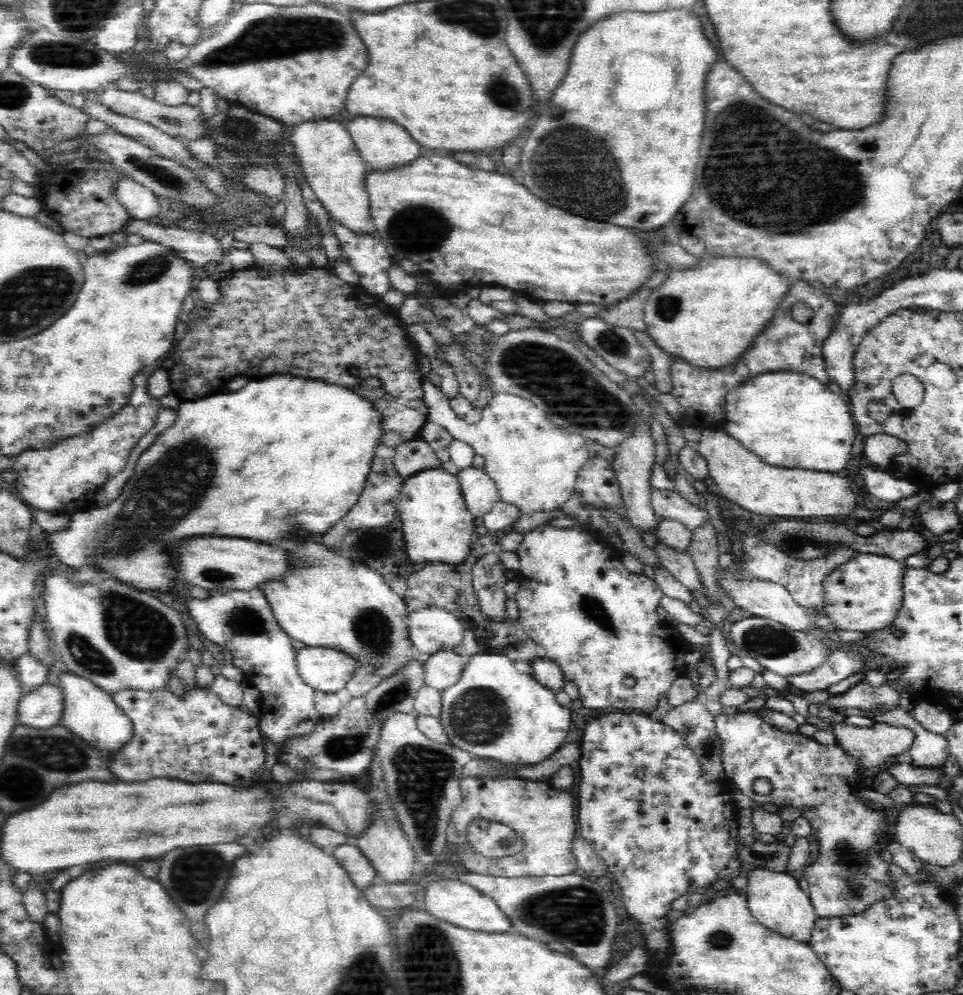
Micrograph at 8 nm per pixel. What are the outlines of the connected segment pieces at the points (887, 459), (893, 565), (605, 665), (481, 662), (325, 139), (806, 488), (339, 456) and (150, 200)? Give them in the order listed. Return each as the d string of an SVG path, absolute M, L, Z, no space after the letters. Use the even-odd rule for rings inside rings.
M873 434L865 437L865 456L870 465L885 469L892 466L894 457L907 449L907 443L889 434Z
M860 554L854 559L841 564L832 574L824 578L825 606L824 614L832 620L836 627L842 630L857 630L858 632L876 632L887 628L895 621L900 606L904 602L904 570L903 561L879 556L878 554Z
M544 523L523 536L524 540L515 552L521 563L518 571L520 588L514 594L519 623L529 638L546 650L546 658L560 666L565 680L576 683L579 690L577 704L584 704L586 708L610 708L610 712L654 712L662 694L670 690L677 678L686 676L689 667L685 657L694 650L680 637L674 625L660 621L656 614L664 594L655 579L625 569L622 565L625 552L610 545L601 533L589 526ZM626 676L634 676L636 686L624 682Z
M476 654L455 685L441 691L442 710L439 716L450 743L482 759L504 764L536 765L546 760L565 743L572 726L570 709L556 701L556 693L542 685L532 674L518 672L505 654Z
M321 118L286 126L289 129L288 140L294 146L295 158L303 169L305 181L332 220L356 233L377 235L371 217L371 199L366 189L367 176L373 168L357 152L348 129L340 124L344 120L336 118Z
M724 428L703 429L701 439L692 446L705 458L710 476L709 483L715 492L733 504L740 504L740 508L746 508L746 512L756 512L758 516L846 516L848 512L853 512L852 508L856 506L856 496L848 488L846 478L824 471L785 469L768 464L736 438L728 435Z
M276 373L274 376L260 377L258 380L249 379L248 384L238 390L227 390L214 394L214 396L202 396L192 402L179 404L176 420L172 426L163 430L156 440L140 455L137 460L133 475L126 482L121 495L112 501L106 508L90 509L90 512L76 512L72 515L71 524L63 532L50 534L50 546L58 554L58 558L74 568L76 572L84 565L100 566L100 571L110 572L118 584L129 586L134 590L160 590L168 592L174 590L174 582L170 580L174 574L168 574L166 568L170 566L170 555L168 551L162 550L162 544L176 542L186 536L196 534L214 534L214 536L230 536L231 538L244 538L246 540L282 540L292 530L304 530L316 535L324 535L328 528L334 526L348 511L358 502L362 490L370 474L374 452L380 444L382 421L372 401L353 392L352 389L344 388L344 385L324 384L324 381L304 380L304 377L284 376L284 373Z
M120 171L122 176L115 196L127 209L131 218L138 220L152 220L158 216L161 208L164 208L162 198L156 196L150 189L136 183L126 173Z

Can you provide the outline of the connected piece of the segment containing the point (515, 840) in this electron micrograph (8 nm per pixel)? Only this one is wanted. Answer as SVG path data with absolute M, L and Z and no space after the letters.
M483 818L467 826L467 842L474 852L488 858L512 856L524 848L524 841L508 825Z

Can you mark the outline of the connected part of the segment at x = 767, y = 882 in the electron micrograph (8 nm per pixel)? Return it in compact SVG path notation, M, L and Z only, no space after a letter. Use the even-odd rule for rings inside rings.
M755 868L748 874L748 878L750 884L747 884L746 900L754 918L778 934L810 943L817 916L809 894L800 889L798 880L794 880L790 872L770 872L767 868Z

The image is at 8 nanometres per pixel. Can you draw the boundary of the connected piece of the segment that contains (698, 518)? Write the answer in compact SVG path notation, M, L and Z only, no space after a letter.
M652 488L652 507L654 507L654 513L660 519L671 518L676 522L684 524L684 527L688 527L688 531L693 533L697 528L704 527L707 524L708 511L694 505L686 498L682 497L680 493L675 490L661 490Z

